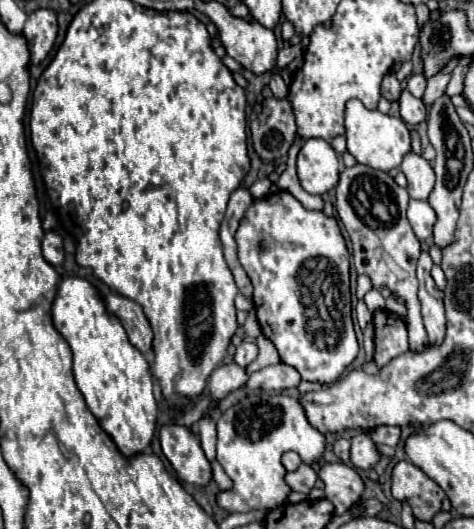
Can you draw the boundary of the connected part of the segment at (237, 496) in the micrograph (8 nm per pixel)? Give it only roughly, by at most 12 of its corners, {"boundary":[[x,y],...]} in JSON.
{"boundary":[[245,395],[217,421],[231,513],[273,509],[291,493],[283,453],[317,465],[325,435],[301,401]]}

